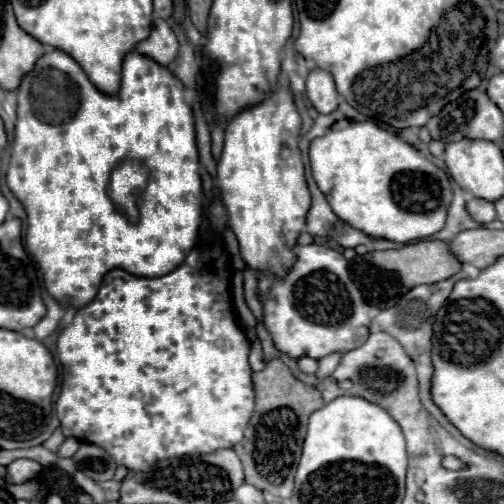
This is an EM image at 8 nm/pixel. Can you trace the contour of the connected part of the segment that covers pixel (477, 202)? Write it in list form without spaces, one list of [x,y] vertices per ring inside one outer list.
[[[474,198],[474,200],[470,200],[470,202],[466,204],[466,208],[468,208],[470,216],[472,216],[476,222],[480,222],[480,224],[488,224],[488,222],[492,222],[492,220],[496,218],[496,208],[494,208],[494,204],[488,202],[488,200]]]

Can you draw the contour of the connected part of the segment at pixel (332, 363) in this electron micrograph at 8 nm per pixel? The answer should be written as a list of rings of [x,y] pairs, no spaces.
[[[334,354],[334,356],[324,356],[324,358],[318,362],[318,372],[316,372],[316,376],[318,376],[320,380],[330,378],[330,376],[332,376],[332,372],[336,370],[338,362],[340,362],[340,354]]]

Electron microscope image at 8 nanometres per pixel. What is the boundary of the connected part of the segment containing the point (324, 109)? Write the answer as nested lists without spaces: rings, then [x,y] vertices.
[[[316,68],[310,72],[310,76],[306,80],[306,94],[308,94],[312,106],[320,114],[330,114],[340,104],[340,94],[336,90],[332,74],[322,68]]]

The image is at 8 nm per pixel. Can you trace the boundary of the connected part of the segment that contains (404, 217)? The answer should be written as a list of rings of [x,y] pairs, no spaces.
[[[344,118],[337,121],[331,127],[328,134],[324,134],[324,136],[312,140],[312,144],[310,144],[310,166],[312,166],[312,176],[314,176],[314,180],[316,180],[316,184],[318,184],[318,188],[322,190],[322,194],[328,198],[328,202],[330,202],[334,214],[338,214],[338,218],[342,218],[344,222],[348,222],[348,224],[354,226],[356,230],[362,230],[364,234],[368,234],[368,236],[372,236],[372,238],[386,238],[386,240],[402,242],[402,244],[414,242],[414,240],[422,240],[422,238],[430,238],[430,236],[434,236],[436,232],[440,232],[440,230],[444,228],[446,216],[448,216],[448,208],[450,208],[450,202],[452,202],[452,196],[454,196],[454,194],[452,194],[452,186],[450,186],[448,174],[446,174],[442,168],[438,168],[436,164],[432,164],[428,158],[422,156],[422,151],[420,151],[420,149],[425,148],[416,149],[416,141],[427,141],[428,146],[428,142],[430,143],[431,140],[430,134],[425,131],[424,127],[408,127],[394,134],[394,132],[379,126],[374,120],[357,122]]]

